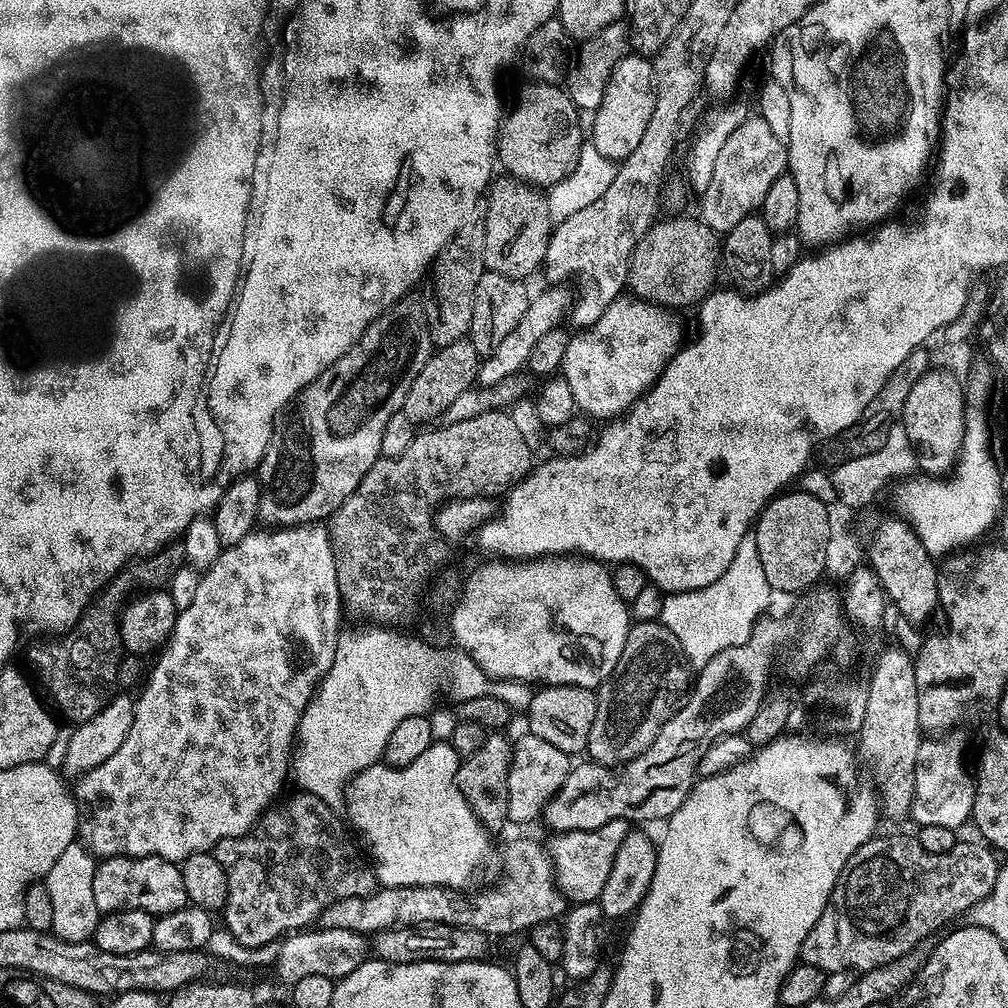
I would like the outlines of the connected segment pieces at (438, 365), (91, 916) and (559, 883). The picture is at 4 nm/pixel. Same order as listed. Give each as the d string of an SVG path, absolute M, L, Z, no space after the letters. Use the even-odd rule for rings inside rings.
M465 338L450 342L450 346L445 348L436 348L426 366L422 366L418 378L414 378L410 394L406 394L402 409L406 418L410 418L410 422L417 426L428 426L439 421L447 408L461 397L462 392L477 383L481 363L482 358L474 350L471 339Z
M74 842L64 849L54 866L47 873L44 883L53 903L52 934L62 941L89 941L95 937L97 924L102 913L94 901L93 878L96 873L97 861L87 848Z
M611 819L596 829L587 829L584 832L557 831L552 836L553 840L547 841L546 851L551 857L556 886L564 895L565 901L578 905L595 903L599 899L602 888L609 878L614 854L617 853L628 831L630 831L629 821Z

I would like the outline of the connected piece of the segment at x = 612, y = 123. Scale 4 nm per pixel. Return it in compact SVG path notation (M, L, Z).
M629 54L614 66L614 74L606 82L606 90L602 94L602 102L598 111L591 117L591 147L598 150L613 162L624 160L638 146L638 138L646 130L646 122L650 122L650 113L654 111L656 93L650 79L650 64L647 59L637 54Z

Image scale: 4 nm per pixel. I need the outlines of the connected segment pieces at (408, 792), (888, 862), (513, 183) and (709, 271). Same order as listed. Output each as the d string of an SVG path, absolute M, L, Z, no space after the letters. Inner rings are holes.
M434 742L426 750L426 754L422 754L418 758L414 758L414 762L410 762L410 766L402 766L401 768L389 768L387 764L379 762L372 764L368 769L362 770L351 782L347 785L346 791L346 820L353 829L354 827L360 831L359 839L364 839L363 847L368 847L367 855L370 857L371 863L374 865L377 885L385 888L401 888L402 886L438 886L444 887L459 887L463 885L463 880L472 872L472 856L476 856L480 852L480 843L483 842L485 833L480 826L480 820L477 819L472 808L466 802L464 792L458 790L458 782L456 775L460 769L460 761L462 757L452 749L451 743Z
M915 835L873 836L848 859L836 880L831 901L826 910L822 910L822 918L818 918L818 922L814 922L814 930L806 934L806 942L802 942L800 947L803 963L818 966L818 970L826 974L844 969L863 974L902 958L920 946L916 944L922 943L927 936L935 937L943 924L951 925L956 922L951 920L959 916L961 919L978 902L982 902L990 890L994 890L998 856L991 847L980 844L957 842L954 850L946 854L930 854L922 850Z
M500 174L489 183L483 208L485 269L511 280L523 281L528 278L524 276L543 265L552 237L554 225L545 193L525 184L523 180L517 180L515 176Z
M680 214L668 219L672 220L661 219L653 224L634 246L627 287L633 297L681 310L687 304L699 305L713 291L716 271L719 273L722 268L721 241L711 226L699 218L691 220L688 214Z

